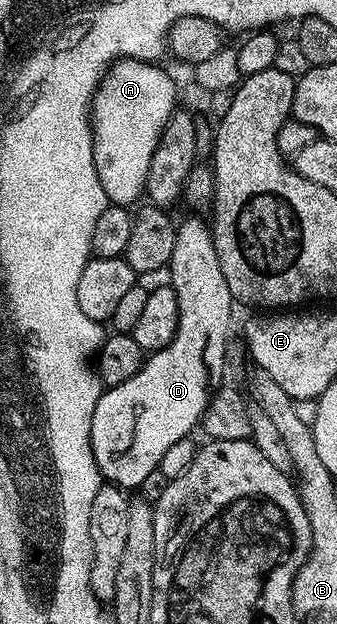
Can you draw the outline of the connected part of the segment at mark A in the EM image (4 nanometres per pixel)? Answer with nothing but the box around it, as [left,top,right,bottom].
[90,59,178,208]

